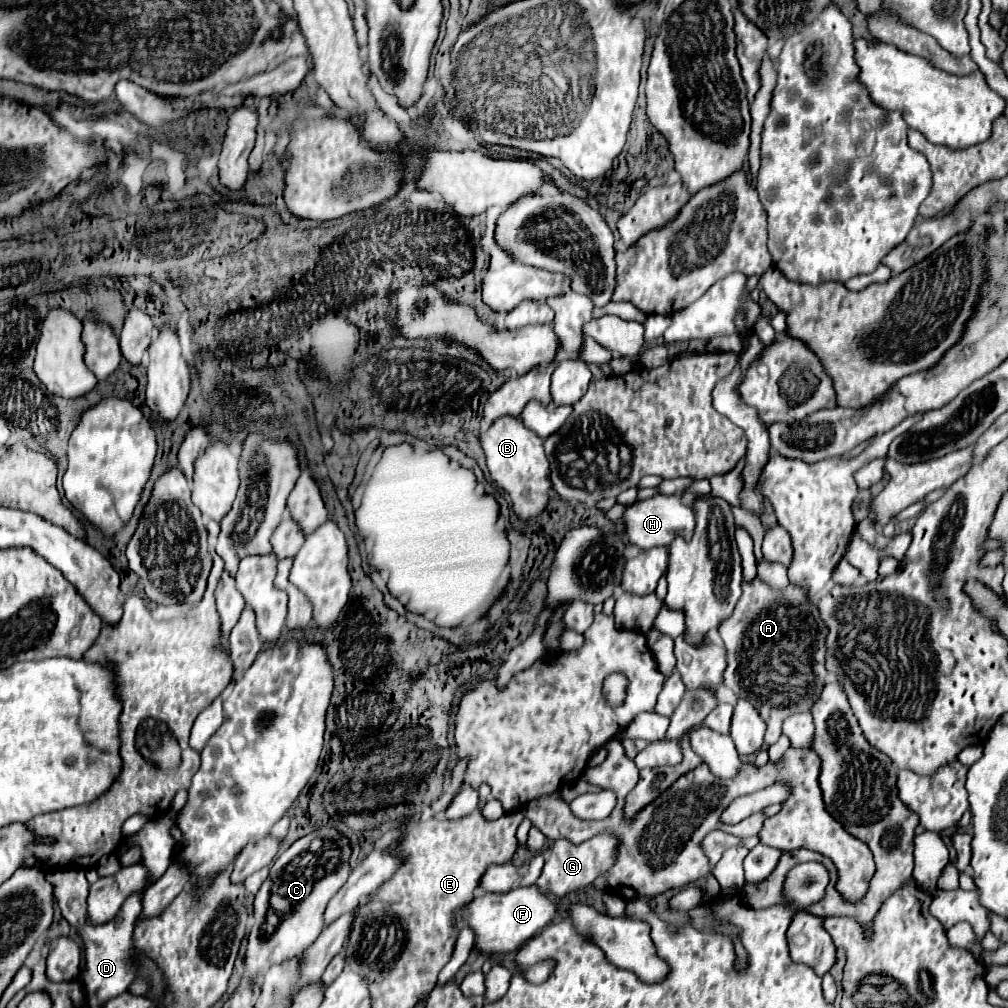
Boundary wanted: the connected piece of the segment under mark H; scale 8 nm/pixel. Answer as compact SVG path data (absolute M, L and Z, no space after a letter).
M654 495L644 501L632 503L626 513L626 533L632 545L638 545L640 549L652 549L652 547L668 547L672 539L684 537L686 541L692 539L694 527L696 527L696 513L694 507L682 501L682 495Z

